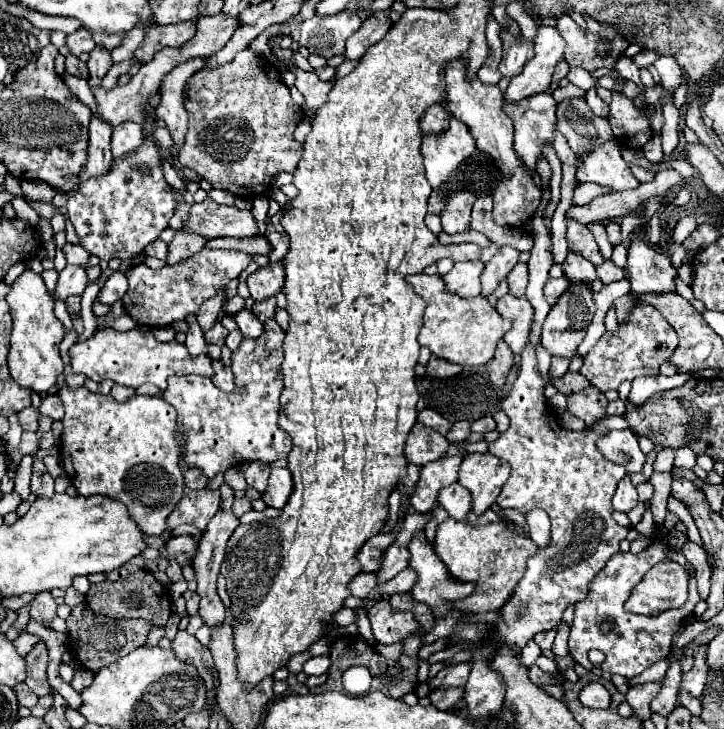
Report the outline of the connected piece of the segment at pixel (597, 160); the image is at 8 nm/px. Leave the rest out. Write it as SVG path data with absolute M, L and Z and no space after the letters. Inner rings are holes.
M616 142L606 144L604 148L594 148L586 158L582 158L582 162L584 166L576 170L576 178L580 182L596 182L616 192L640 186L640 182L632 176L630 166L622 160Z

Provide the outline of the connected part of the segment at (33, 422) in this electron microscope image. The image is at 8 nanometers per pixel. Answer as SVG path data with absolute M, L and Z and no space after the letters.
M34 406L24 408L22 412L18 412L20 426L22 426L24 430L28 430L28 432L36 432L36 430L38 430L38 416L40 416L38 408L34 408Z

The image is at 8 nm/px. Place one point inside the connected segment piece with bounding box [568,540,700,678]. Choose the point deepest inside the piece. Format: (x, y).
(635, 642)

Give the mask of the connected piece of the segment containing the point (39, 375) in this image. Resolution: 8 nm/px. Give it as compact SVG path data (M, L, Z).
M26 268L12 284L6 302L10 306L12 320L14 320L14 328L10 336L10 352L8 352L10 374L24 388L30 388L38 394L48 392L56 384L58 374L62 374L64 370L64 362L60 358L58 348L66 332L62 322L54 316L52 294L48 292L42 276Z

